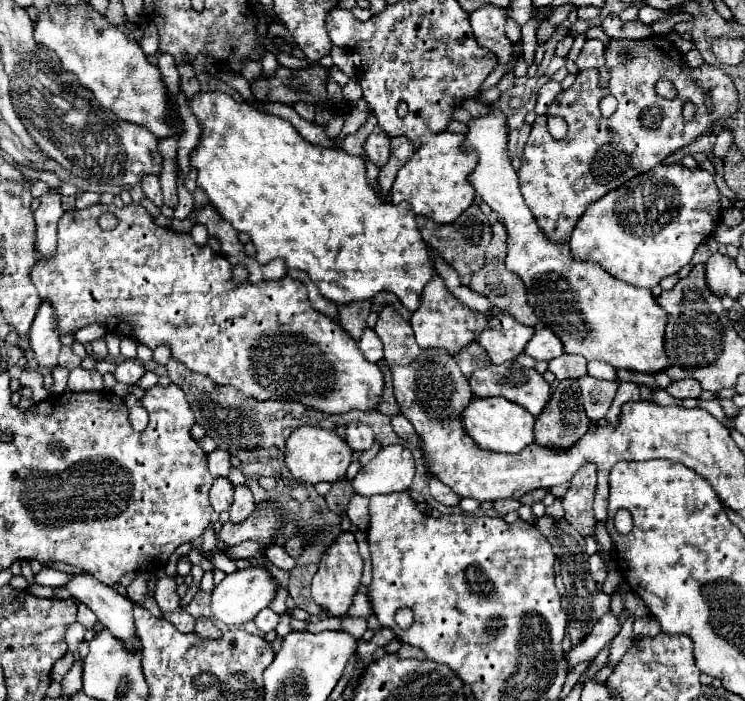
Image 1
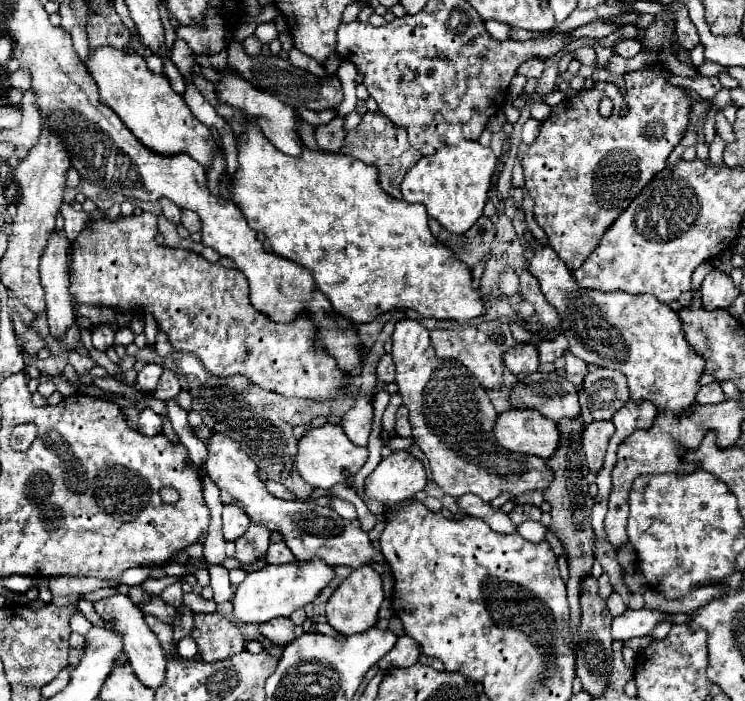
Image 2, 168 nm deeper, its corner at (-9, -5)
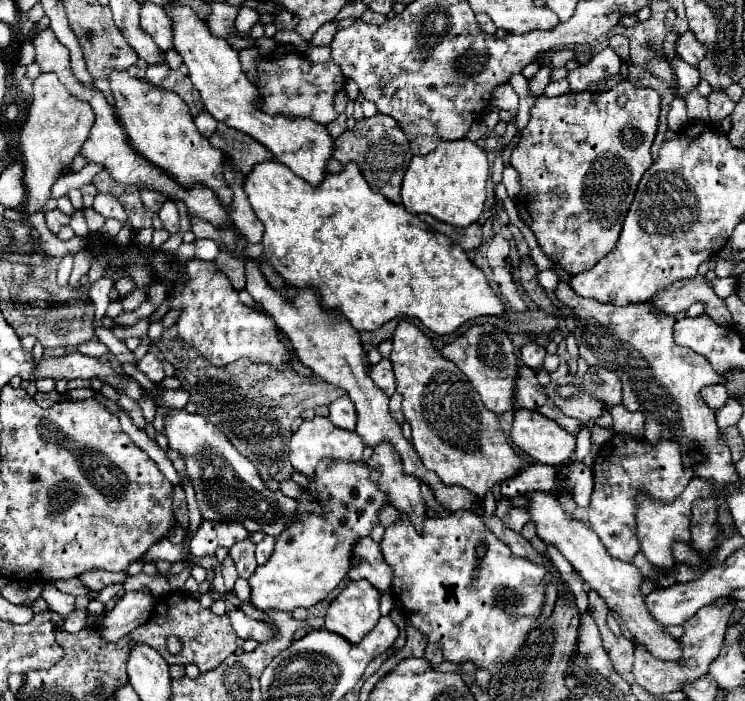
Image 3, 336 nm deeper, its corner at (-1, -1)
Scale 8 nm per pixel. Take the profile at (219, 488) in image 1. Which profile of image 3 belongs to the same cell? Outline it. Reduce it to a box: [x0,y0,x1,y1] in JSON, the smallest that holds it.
[217,523,249,549]

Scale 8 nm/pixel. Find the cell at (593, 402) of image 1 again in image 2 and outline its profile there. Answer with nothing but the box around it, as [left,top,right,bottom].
[583,369,629,421]

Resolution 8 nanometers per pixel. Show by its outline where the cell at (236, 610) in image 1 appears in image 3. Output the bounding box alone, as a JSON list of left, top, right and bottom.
[251,463,389,611]

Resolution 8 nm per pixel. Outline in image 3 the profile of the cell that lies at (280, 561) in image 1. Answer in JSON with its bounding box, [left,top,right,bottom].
[255,537,275,565]

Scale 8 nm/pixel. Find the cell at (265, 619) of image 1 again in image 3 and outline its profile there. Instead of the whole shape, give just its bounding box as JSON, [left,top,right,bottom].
[229,609,275,641]

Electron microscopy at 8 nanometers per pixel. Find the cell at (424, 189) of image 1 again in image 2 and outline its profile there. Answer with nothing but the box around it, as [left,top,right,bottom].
[401,141,495,233]

